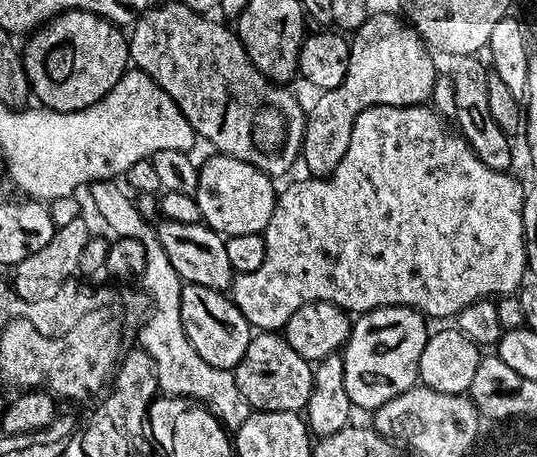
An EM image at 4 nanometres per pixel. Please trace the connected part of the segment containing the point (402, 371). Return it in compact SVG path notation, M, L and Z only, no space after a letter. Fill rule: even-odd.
M387 305L359 314L352 321L348 341L342 350L346 371L346 395L357 410L374 411L382 403L390 403L402 391L413 388L418 381L418 359L430 336L429 322L424 314L406 305Z

